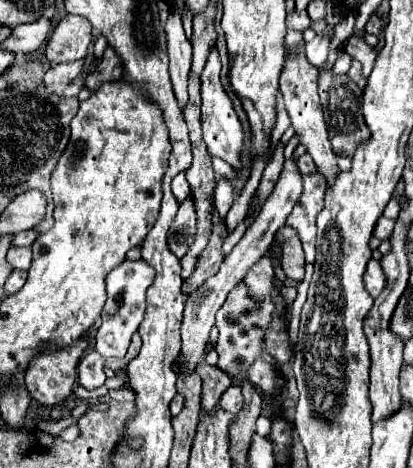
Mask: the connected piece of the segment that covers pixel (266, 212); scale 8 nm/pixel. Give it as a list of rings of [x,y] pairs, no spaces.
[[[291,160],[285,162],[283,172],[279,176],[279,182],[275,184],[275,190],[271,192],[271,196],[267,198],[267,202],[263,204],[259,216],[255,218],[255,222],[247,228],[245,236],[239,240],[239,244],[231,250],[231,254],[225,256],[219,272],[211,278],[207,278],[207,282],[203,282],[203,286],[199,286],[199,290],[195,290],[187,302],[185,302],[185,314],[183,314],[183,324],[181,324],[181,338],[183,338],[183,350],[181,350],[181,360],[179,360],[179,370],[183,370],[183,374],[191,374],[195,370],[195,366],[199,364],[199,360],[203,360],[205,356],[205,346],[209,342],[209,330],[215,324],[215,314],[221,308],[221,304],[225,302],[227,294],[233,290],[233,286],[237,282],[241,282],[245,278],[245,274],[251,270],[251,266],[263,258],[263,254],[271,248],[275,232],[285,224],[287,216],[291,214],[295,202],[299,200],[303,192],[303,182],[299,180],[299,170],[297,164]]]

